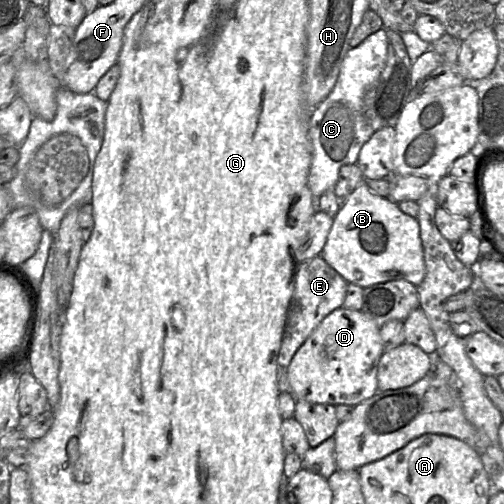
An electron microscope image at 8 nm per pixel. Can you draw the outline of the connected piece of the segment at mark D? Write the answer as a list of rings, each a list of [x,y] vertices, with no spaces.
[[[338,308],[327,315],[287,368],[292,395],[310,403],[356,406],[378,392],[378,364],[384,354],[380,326],[362,311]]]

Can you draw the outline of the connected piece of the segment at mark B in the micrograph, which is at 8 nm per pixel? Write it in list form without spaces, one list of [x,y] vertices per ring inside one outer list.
[[[367,180],[341,203],[321,256],[347,283],[366,288],[406,280],[418,286],[424,280],[426,266],[419,220],[403,213],[398,204],[373,193]]]

